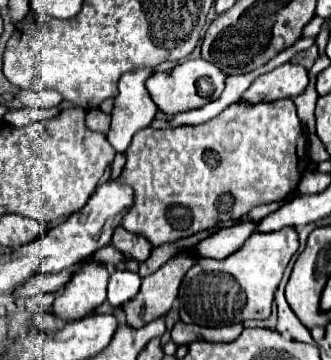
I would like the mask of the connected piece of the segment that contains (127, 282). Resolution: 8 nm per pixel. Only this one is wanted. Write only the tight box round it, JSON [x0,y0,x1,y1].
[108,271,140,307]

